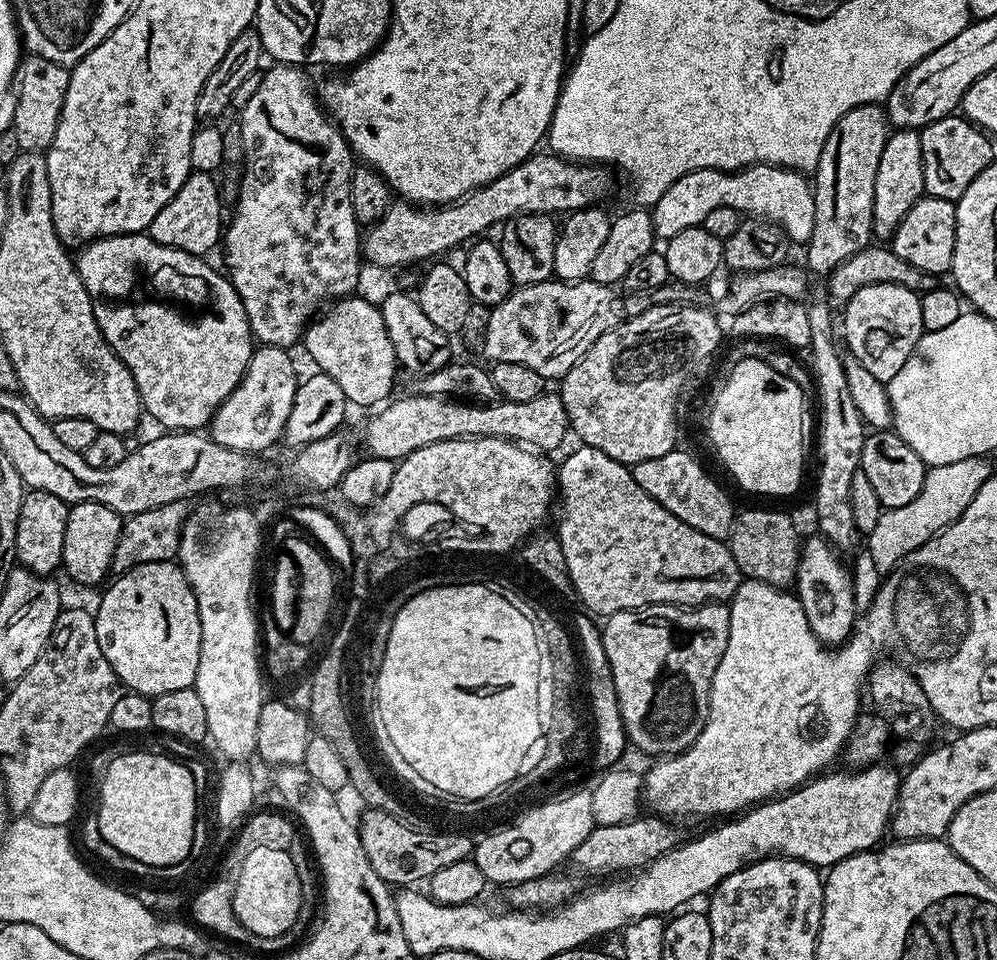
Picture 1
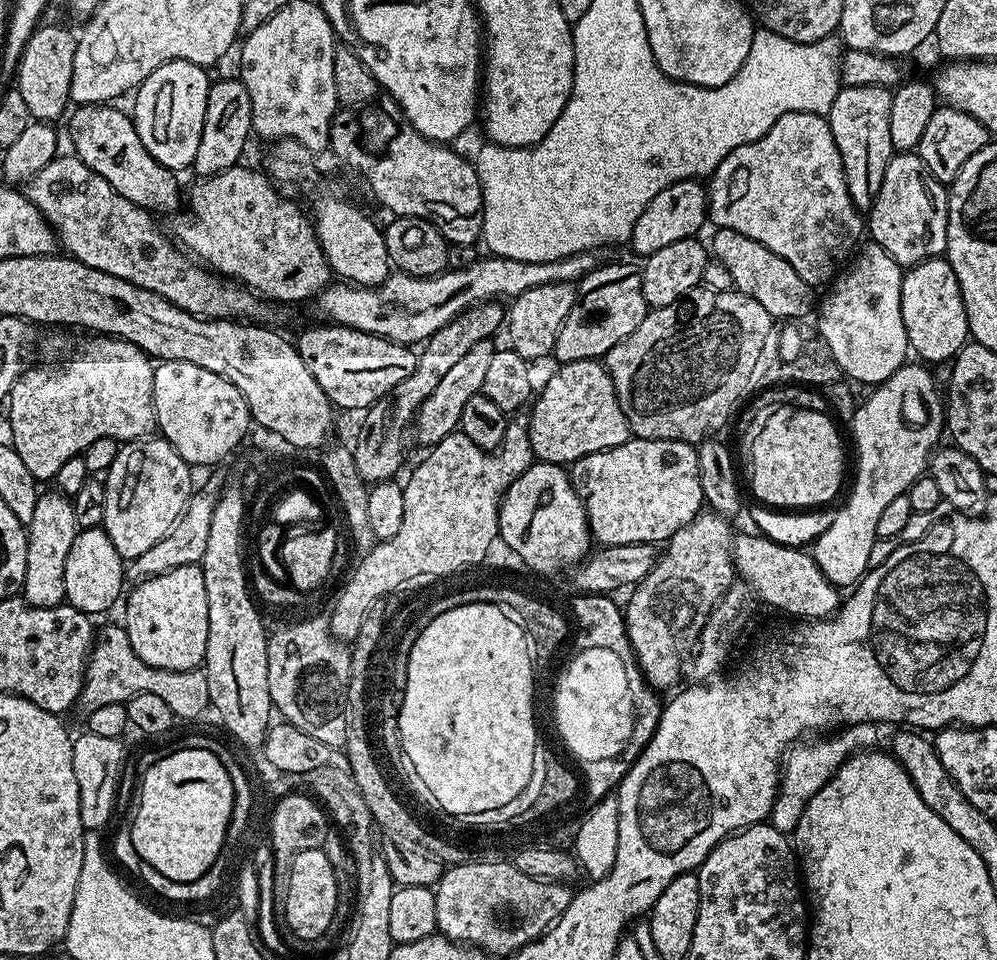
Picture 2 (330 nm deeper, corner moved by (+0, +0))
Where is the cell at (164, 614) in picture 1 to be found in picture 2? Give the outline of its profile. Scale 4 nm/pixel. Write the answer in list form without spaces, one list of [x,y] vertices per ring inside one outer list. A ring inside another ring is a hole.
[[[200,564],[178,566],[161,576],[139,581],[128,596],[128,637],[134,654],[152,668],[181,672],[201,667],[208,641],[208,599]]]

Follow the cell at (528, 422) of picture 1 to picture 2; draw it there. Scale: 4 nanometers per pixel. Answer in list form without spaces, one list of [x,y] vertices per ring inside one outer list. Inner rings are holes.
[[[594,359],[571,360],[569,364],[560,364],[557,369],[545,382],[544,389],[541,392],[539,389],[534,400],[536,410],[530,414],[528,433],[535,459],[545,464],[571,466],[586,454],[594,454],[626,443],[630,438],[628,419],[618,402],[614,382],[607,367],[599,359]]]

